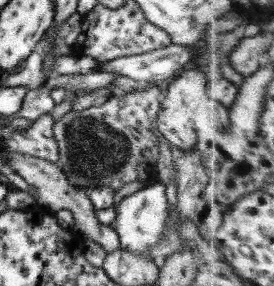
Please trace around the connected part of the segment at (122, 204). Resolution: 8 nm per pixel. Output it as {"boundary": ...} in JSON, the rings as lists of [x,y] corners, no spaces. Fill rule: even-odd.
{"boundary":[[[153,182],[138,191],[123,197],[121,201],[113,206],[116,213],[114,220],[114,231],[118,235],[119,248],[126,249],[130,252],[141,254],[148,252],[152,246],[156,246],[164,232],[166,232],[166,211],[167,203],[164,195],[164,185],[160,182]]]}

